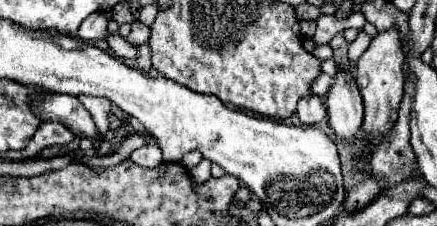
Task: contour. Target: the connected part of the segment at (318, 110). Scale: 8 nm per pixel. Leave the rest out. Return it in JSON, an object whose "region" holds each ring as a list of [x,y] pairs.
{"region":[[[316,95],[304,97],[298,103],[298,119],[302,121],[302,125],[312,127],[312,125],[320,123],[324,117],[326,117],[326,107],[320,97],[316,97]]]}

